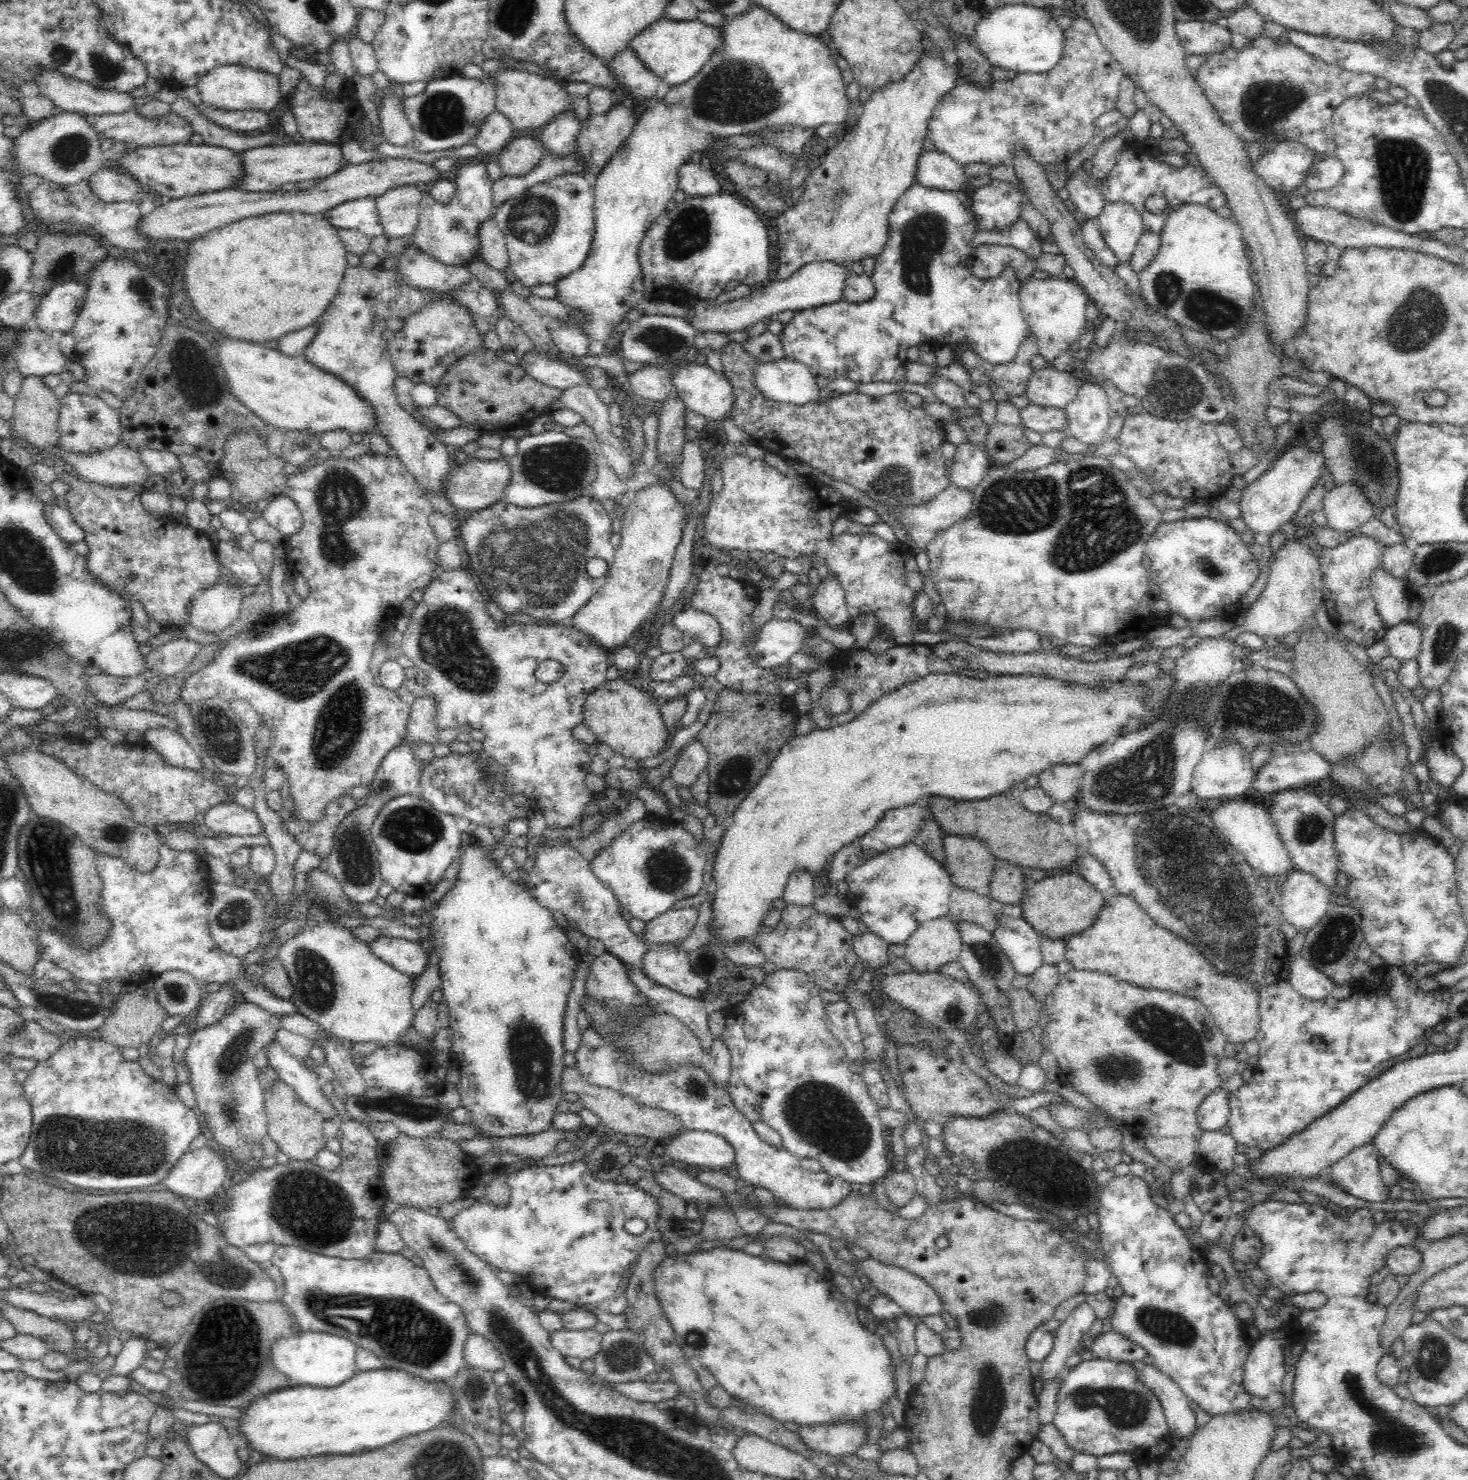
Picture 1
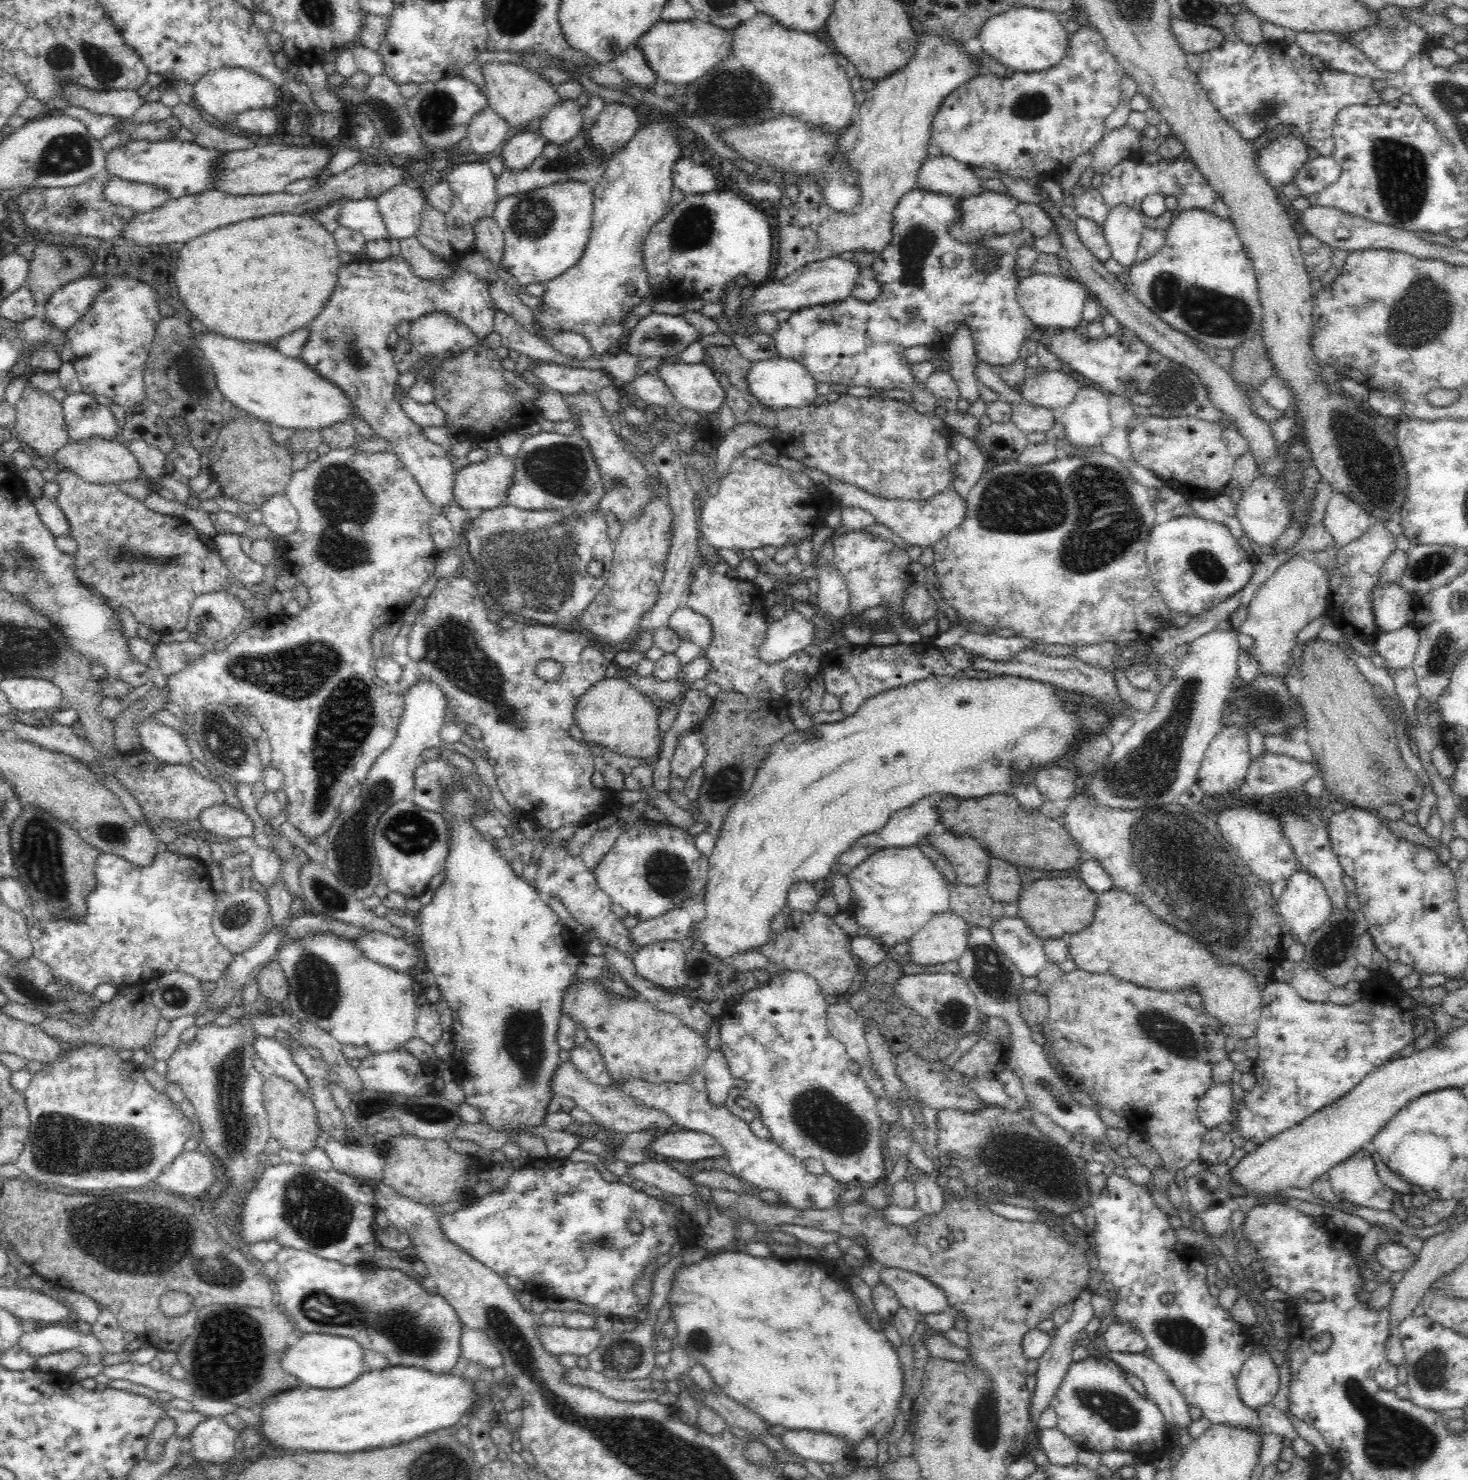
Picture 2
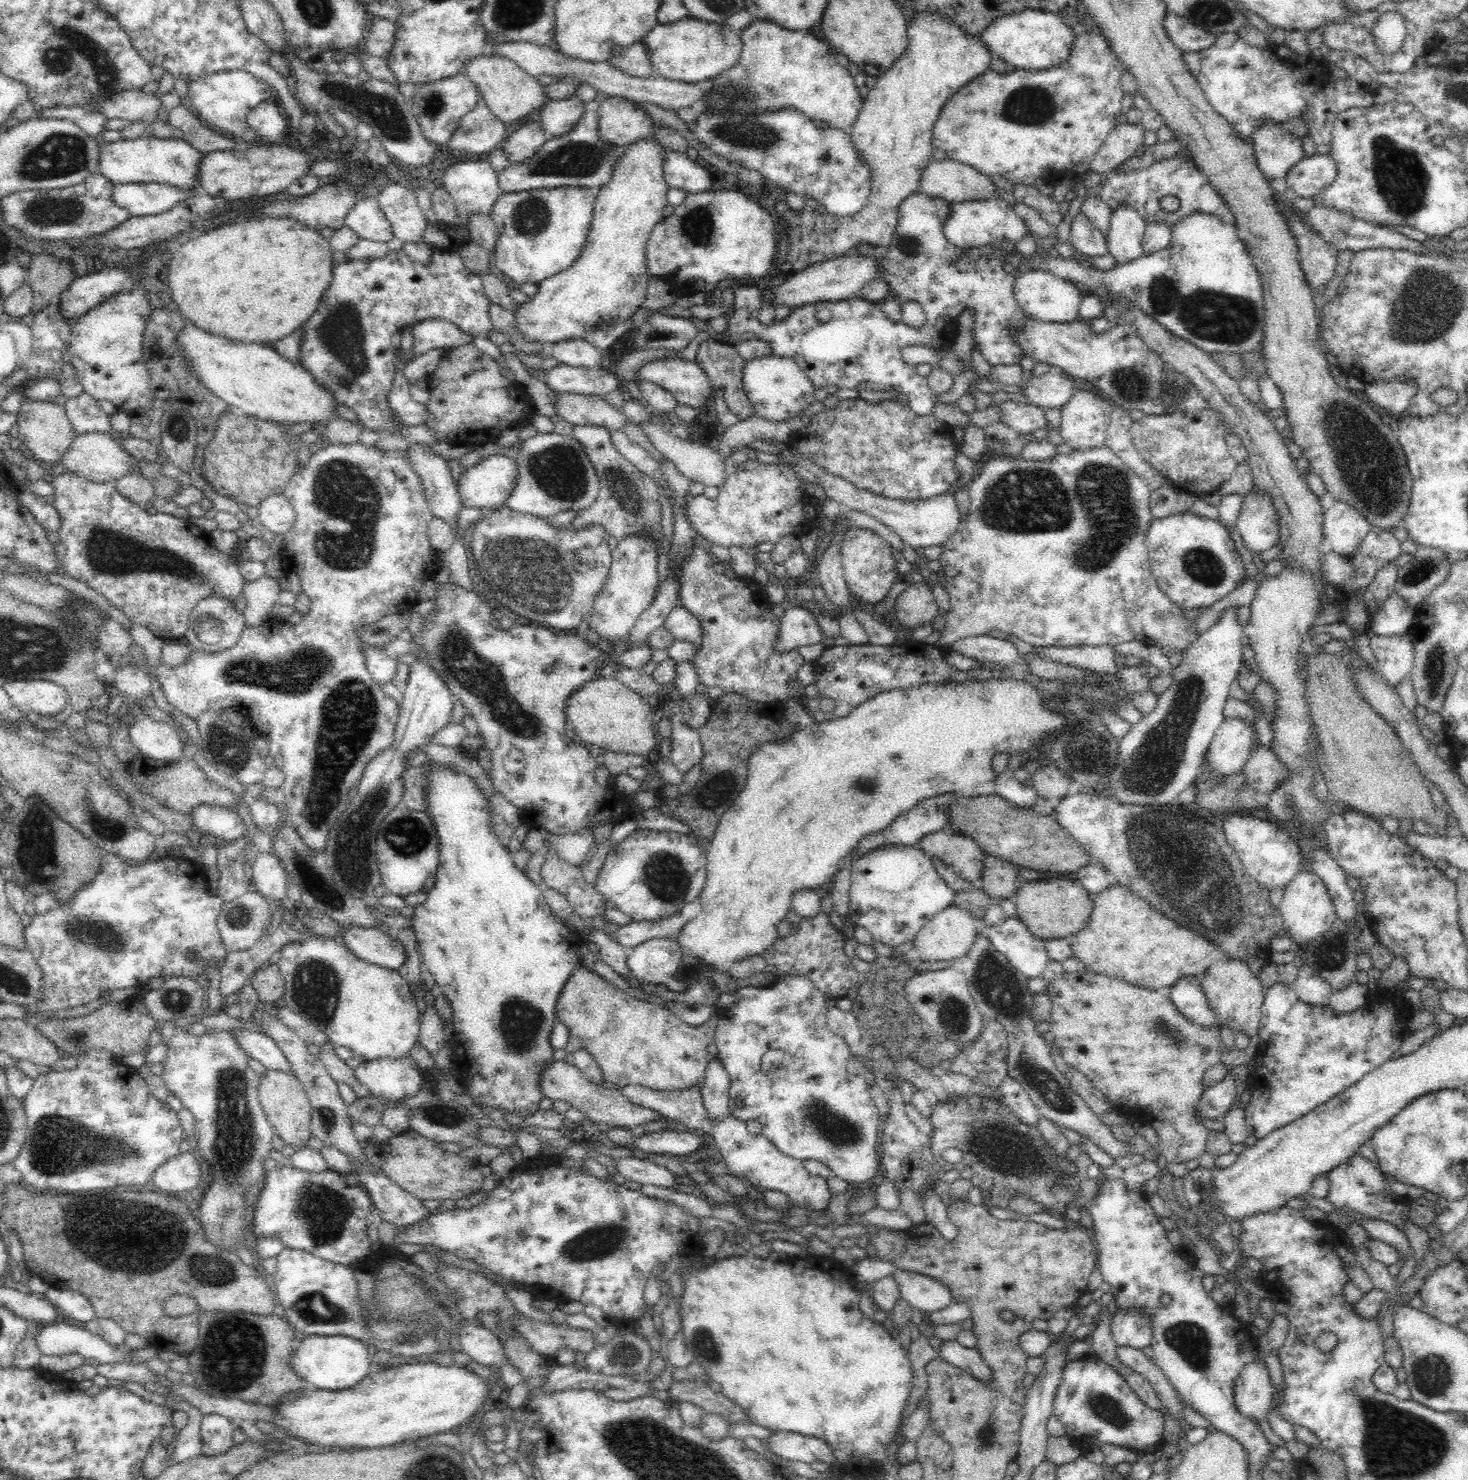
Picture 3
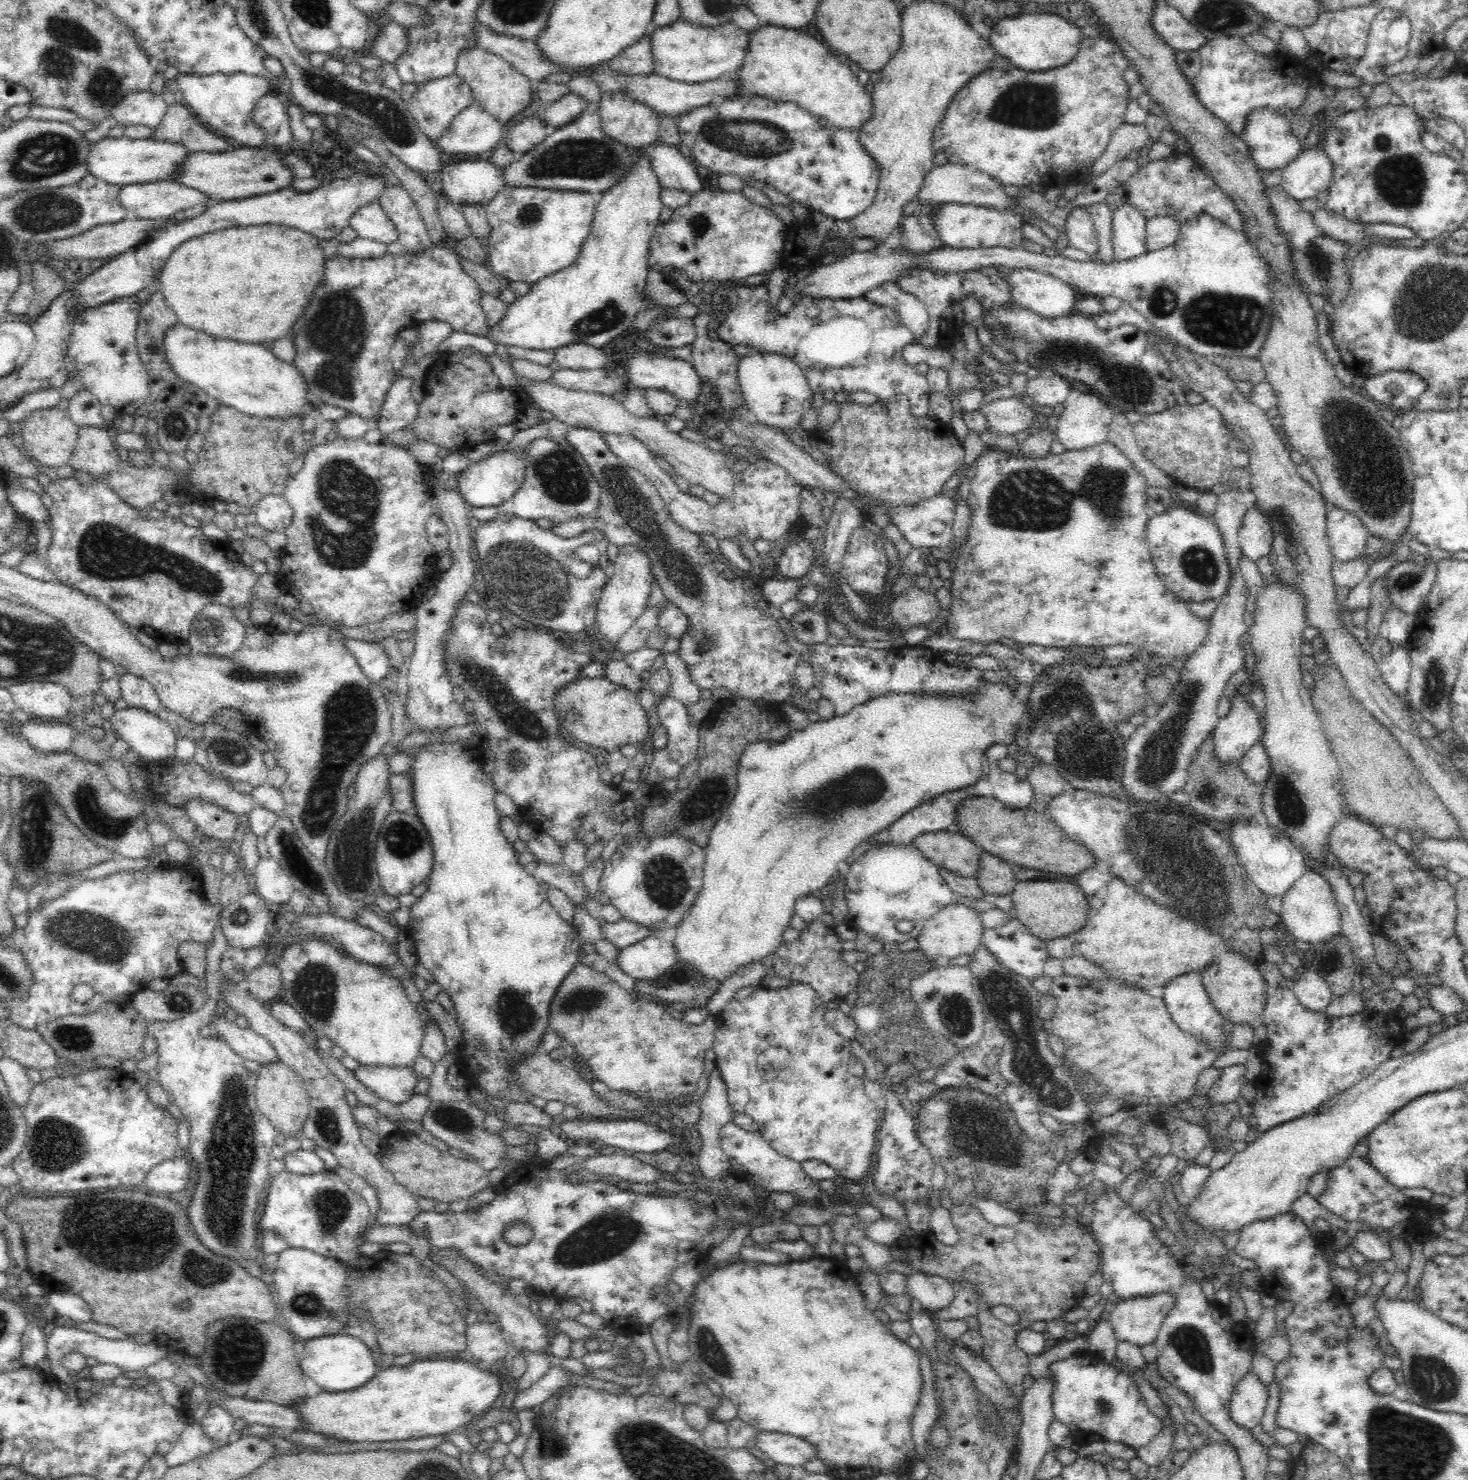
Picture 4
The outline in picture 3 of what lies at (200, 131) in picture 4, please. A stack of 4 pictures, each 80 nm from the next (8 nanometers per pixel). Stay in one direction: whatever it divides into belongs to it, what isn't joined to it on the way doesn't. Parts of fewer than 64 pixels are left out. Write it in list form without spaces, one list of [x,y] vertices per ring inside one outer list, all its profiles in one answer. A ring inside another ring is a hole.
[[[184,103],[169,110],[166,124],[180,132],[180,137],[177,139],[190,143],[201,153],[234,150],[236,146],[236,140],[233,138],[224,137],[206,128],[196,113]]]

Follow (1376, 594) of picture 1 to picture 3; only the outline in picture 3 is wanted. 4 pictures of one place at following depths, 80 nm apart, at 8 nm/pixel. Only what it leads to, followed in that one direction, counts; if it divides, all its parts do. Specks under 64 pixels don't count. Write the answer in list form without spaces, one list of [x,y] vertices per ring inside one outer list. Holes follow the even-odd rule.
[[[1395,590],[1374,614],[1374,624],[1371,627],[1378,636],[1400,638],[1406,636],[1417,622],[1415,610],[1408,606],[1406,600]]]

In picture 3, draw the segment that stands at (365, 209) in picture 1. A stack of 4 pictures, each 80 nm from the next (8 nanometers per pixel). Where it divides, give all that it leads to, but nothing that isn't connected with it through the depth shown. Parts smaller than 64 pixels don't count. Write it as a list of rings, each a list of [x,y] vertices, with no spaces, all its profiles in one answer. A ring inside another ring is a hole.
[[[373,196],[359,198],[348,211],[345,224],[359,239],[388,243],[394,237],[390,222]]]

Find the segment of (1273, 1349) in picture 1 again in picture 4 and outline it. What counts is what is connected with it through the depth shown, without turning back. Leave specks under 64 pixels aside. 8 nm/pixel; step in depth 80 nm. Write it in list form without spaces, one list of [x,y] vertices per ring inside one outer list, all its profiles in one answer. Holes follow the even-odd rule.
[[[1250,1371],[1236,1383],[1230,1400],[1230,1419],[1244,1429],[1252,1430],[1260,1424],[1268,1400],[1268,1390]]]

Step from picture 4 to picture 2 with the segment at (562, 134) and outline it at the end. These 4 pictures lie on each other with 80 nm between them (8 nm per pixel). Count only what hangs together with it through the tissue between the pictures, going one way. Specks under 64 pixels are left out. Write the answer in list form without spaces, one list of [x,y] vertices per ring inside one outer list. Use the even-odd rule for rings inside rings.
[[[590,95],[589,102],[582,107],[582,129],[575,138],[572,138],[570,142],[566,142],[562,145],[547,143],[544,145],[544,148],[542,148],[540,156],[526,169],[514,170],[506,167],[505,170],[496,177],[495,189],[498,198],[504,198],[518,193],[525,194],[529,190],[542,188],[543,186],[548,186],[555,182],[578,181],[592,185],[598,184],[601,179],[604,178],[606,166],[608,166],[608,161],[611,158],[607,158],[597,146],[590,145],[588,132],[590,132],[590,128],[596,124],[596,120],[598,120],[599,114],[604,106],[605,103],[602,102],[598,96]]]

